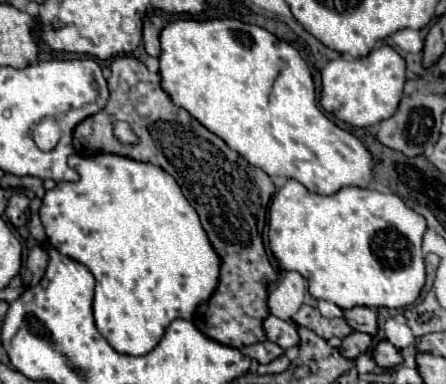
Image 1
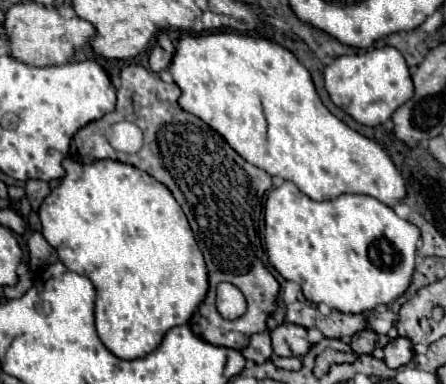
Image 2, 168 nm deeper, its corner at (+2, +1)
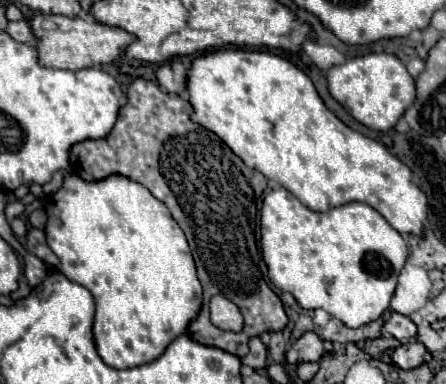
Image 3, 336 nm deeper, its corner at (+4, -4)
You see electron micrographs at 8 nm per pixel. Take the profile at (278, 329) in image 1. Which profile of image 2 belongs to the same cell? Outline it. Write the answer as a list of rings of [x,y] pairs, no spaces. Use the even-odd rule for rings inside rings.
[[[282,323],[270,331],[274,353],[280,357],[302,357],[310,343],[306,339],[306,329],[292,323]]]

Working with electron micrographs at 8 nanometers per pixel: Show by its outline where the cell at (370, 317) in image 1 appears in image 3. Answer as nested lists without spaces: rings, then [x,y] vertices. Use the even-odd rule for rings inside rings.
[[[394,312],[394,314],[386,320],[382,332],[384,332],[384,334],[392,334],[392,336],[398,338],[398,340],[412,340],[412,338],[416,336],[418,328],[416,328],[416,324],[414,324],[408,316]]]

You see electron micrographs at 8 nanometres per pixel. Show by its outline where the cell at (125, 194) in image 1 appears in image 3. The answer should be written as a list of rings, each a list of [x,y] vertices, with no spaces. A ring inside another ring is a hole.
[[[66,176],[62,188],[52,194],[48,200],[46,200],[46,214],[48,214],[48,222],[46,222],[46,238],[48,238],[48,246],[52,248],[52,252],[60,258],[60,264],[62,264],[62,274],[70,280],[70,282],[76,282],[76,284],[82,284],[84,288],[88,288],[96,300],[96,320],[93,322],[93,336],[96,340],[96,350],[100,354],[100,358],[112,366],[112,368],[134,368],[134,366],[142,366],[142,364],[148,364],[152,360],[156,360],[164,350],[166,346],[180,334],[186,332],[190,320],[194,320],[194,316],[198,314],[200,310],[200,304],[202,304],[202,286],[200,286],[200,280],[196,276],[196,266],[194,266],[194,260],[190,256],[190,248],[188,248],[188,242],[186,242],[186,236],[184,232],[178,228],[176,220],[170,216],[168,208],[156,200],[148,188],[142,188],[142,184],[134,184],[134,180],[126,180],[124,176],[110,176],[106,180],[98,180],[98,182],[86,182],[82,180],[80,176]]]

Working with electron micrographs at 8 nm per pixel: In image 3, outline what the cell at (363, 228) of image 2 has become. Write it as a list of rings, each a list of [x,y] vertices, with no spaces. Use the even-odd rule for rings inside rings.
[[[286,188],[270,190],[264,196],[260,210],[260,234],[262,256],[272,284],[282,292],[290,292],[302,308],[322,308],[348,328],[360,328],[362,324],[378,320],[382,314],[386,314],[398,284],[398,274],[408,258],[404,238],[372,206],[350,202],[328,212],[312,212]]]

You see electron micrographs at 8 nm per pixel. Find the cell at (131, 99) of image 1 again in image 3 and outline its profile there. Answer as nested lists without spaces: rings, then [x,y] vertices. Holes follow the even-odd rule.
[[[138,78],[128,88],[128,104],[120,110],[118,122],[112,128],[110,136],[104,140],[84,140],[72,146],[70,150],[70,164],[74,172],[86,180],[96,182],[104,180],[112,174],[126,176],[138,184],[144,184],[160,202],[164,202],[172,214],[172,218],[178,222],[182,232],[186,234],[186,240],[192,250],[192,258],[196,262],[198,278],[204,288],[204,302],[202,310],[196,316],[196,320],[188,326],[188,336],[194,338],[200,344],[220,348],[224,352],[230,352],[238,358],[246,356],[248,352],[248,338],[260,336],[262,332],[278,332],[284,330],[288,324],[288,316],[284,314],[280,298],[270,290],[270,286],[264,282],[260,270],[250,258],[248,252],[248,240],[252,238],[252,228],[248,220],[248,212],[256,212],[256,202],[266,190],[266,176],[248,168],[216,134],[210,130],[194,124],[190,120],[192,106],[182,96],[170,96],[164,92],[158,84],[148,82],[144,78]],[[212,296],[226,296],[230,302],[234,302],[242,316],[244,316],[244,330],[242,332],[222,332],[212,326],[208,318],[208,302]]]

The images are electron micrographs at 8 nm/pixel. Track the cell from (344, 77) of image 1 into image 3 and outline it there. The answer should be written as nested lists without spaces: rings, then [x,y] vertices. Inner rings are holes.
[[[386,52],[350,58],[346,64],[332,66],[328,70],[328,90],[360,124],[376,132],[394,128],[416,98],[414,78],[394,54]]]

